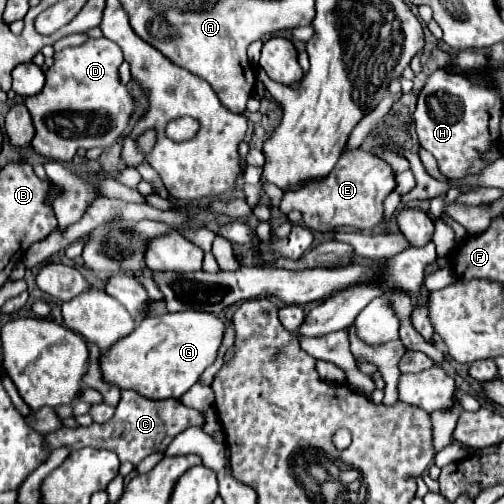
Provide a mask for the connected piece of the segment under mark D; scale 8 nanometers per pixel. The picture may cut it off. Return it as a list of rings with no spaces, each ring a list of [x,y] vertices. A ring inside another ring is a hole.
[[[105,37],[89,39],[81,47],[71,47],[71,49],[63,49],[63,51],[55,53],[55,65],[45,71],[47,83],[45,83],[43,93],[25,99],[25,107],[29,109],[33,123],[35,123],[35,129],[37,129],[35,139],[31,141],[31,147],[39,155],[49,157],[49,159],[71,161],[75,157],[77,149],[91,149],[91,147],[109,149],[111,145],[115,145],[115,141],[125,133],[129,119],[135,111],[135,97],[129,93],[129,89],[119,79],[119,65],[121,63],[123,63],[123,57],[115,55],[115,43],[107,41]],[[65,111],[73,113],[73,115],[83,115],[87,119],[85,133],[77,133],[77,129],[71,125],[71,119],[65,117]]]

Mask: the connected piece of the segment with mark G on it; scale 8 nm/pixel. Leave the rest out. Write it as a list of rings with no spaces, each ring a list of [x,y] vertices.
[[[211,313],[147,315],[129,335],[121,337],[99,357],[103,381],[131,389],[147,399],[179,399],[215,361],[223,339],[223,323]]]

